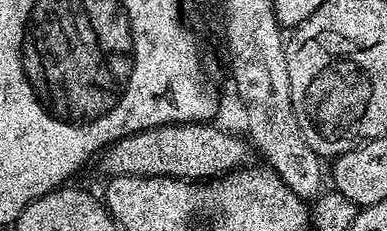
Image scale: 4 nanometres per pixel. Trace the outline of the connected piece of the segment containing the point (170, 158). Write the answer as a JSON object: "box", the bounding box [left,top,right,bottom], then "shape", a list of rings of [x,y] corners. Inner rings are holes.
{"box":[101,123,252,181],"shape":[[[165,123],[147,131],[137,131],[111,143],[101,152],[102,167],[107,176],[140,175],[208,181],[228,171],[237,171],[247,162],[252,147],[245,138],[237,139],[218,127],[204,123]]]}

